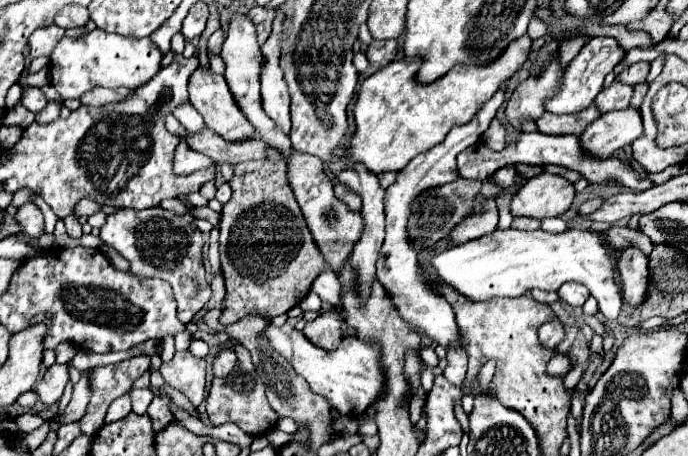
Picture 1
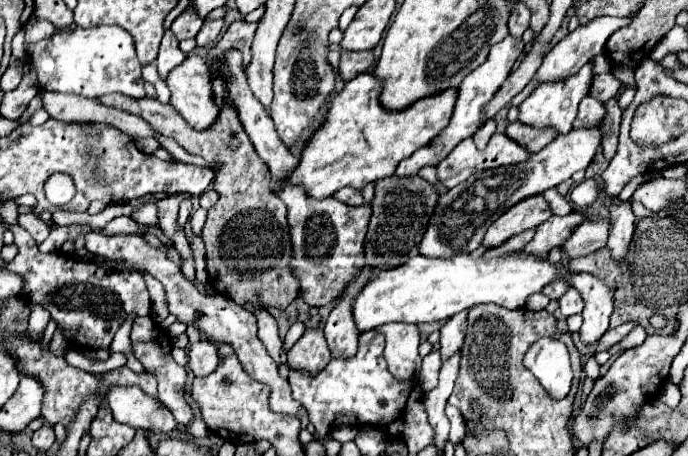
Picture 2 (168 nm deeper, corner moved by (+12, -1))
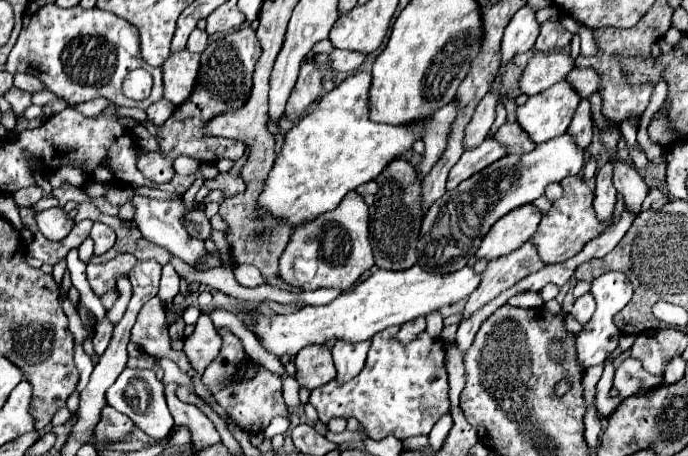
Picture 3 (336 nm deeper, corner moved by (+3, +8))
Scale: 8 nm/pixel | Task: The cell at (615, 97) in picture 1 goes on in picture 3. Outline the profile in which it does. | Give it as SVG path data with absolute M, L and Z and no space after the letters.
M581 99L581 105L577 107L577 113L573 115L573 121L567 129L579 145L587 147L593 139L593 117L591 117L591 103L587 99Z

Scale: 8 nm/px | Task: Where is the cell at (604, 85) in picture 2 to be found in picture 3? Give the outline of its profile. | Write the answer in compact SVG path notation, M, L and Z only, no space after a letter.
M577 67L567 77L567 81L573 81L573 85L577 85L577 93L581 93L581 97L589 97L589 95L593 95L599 89L601 75L595 69L591 69L591 67L587 67L587 69Z

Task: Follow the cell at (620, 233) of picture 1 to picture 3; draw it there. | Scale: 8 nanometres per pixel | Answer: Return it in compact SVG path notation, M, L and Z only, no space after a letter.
M565 177L561 181L561 187L565 189L565 197L561 201L555 201L549 209L549 213L541 219L537 233L533 235L533 243L537 245L537 253L545 263L561 263L575 253L579 253L589 241L599 237L609 225L613 225L614 219L621 215L621 209L625 209L625 203L619 199L615 205L614 214L607 221L597 219L591 203L593 203L593 191L587 187L587 183L581 177Z

